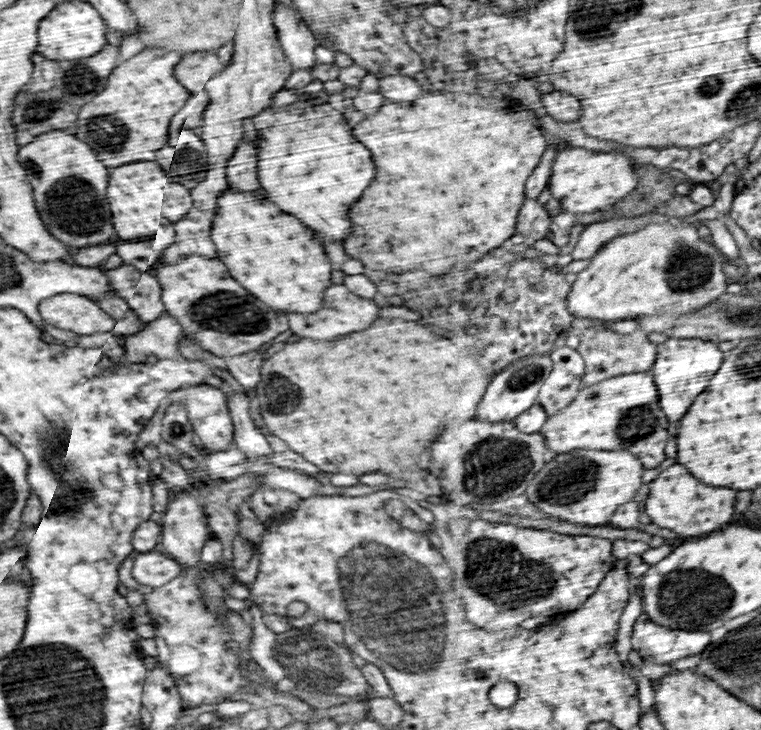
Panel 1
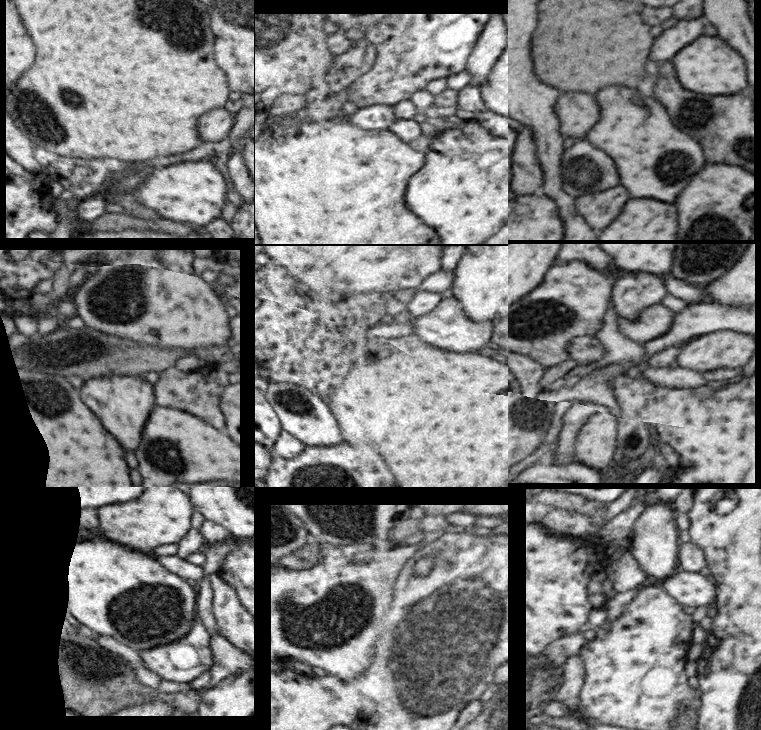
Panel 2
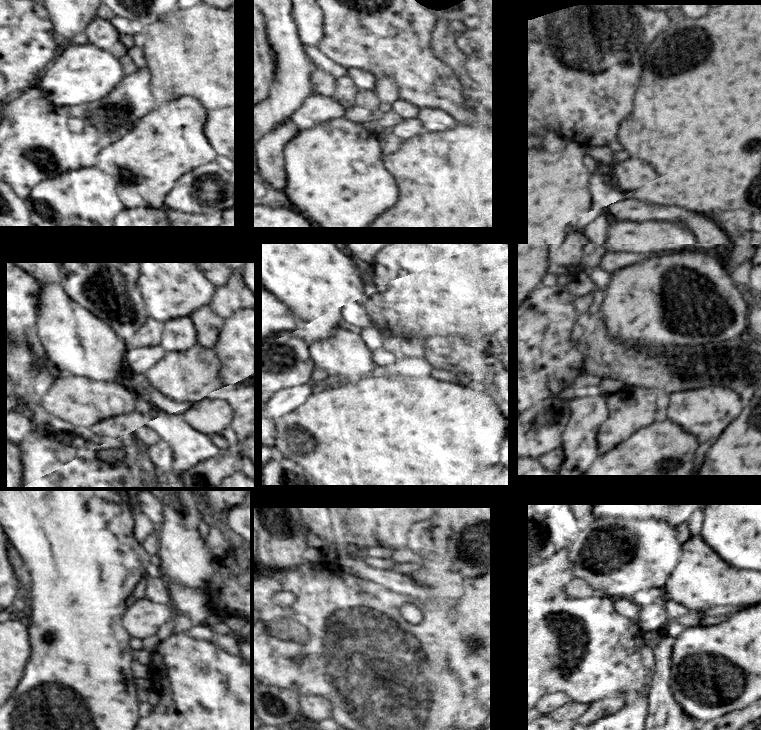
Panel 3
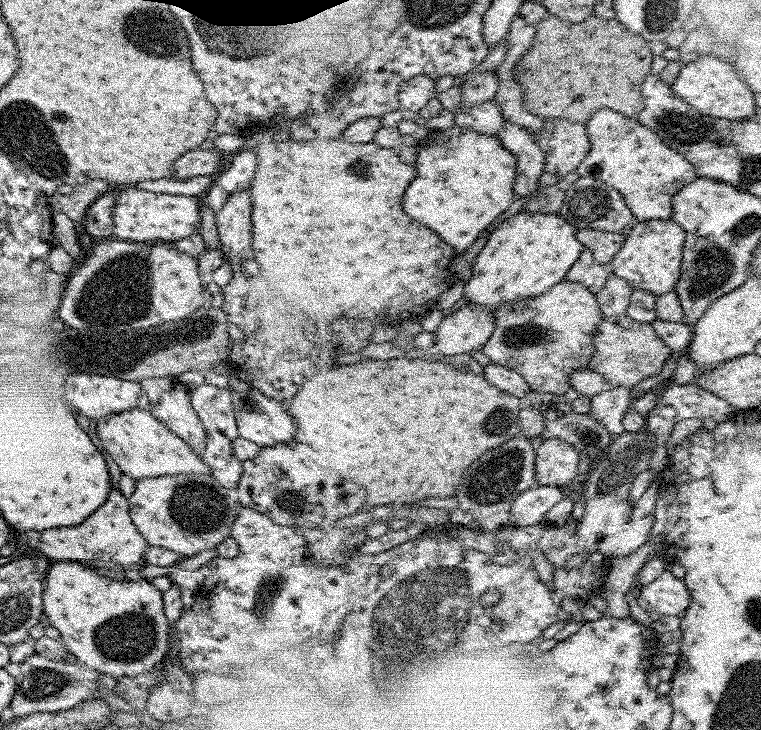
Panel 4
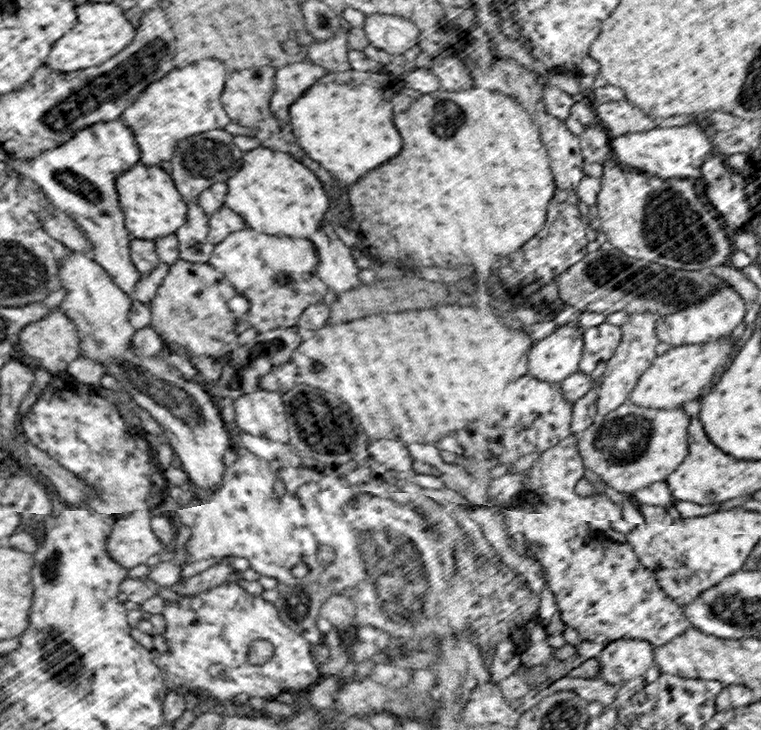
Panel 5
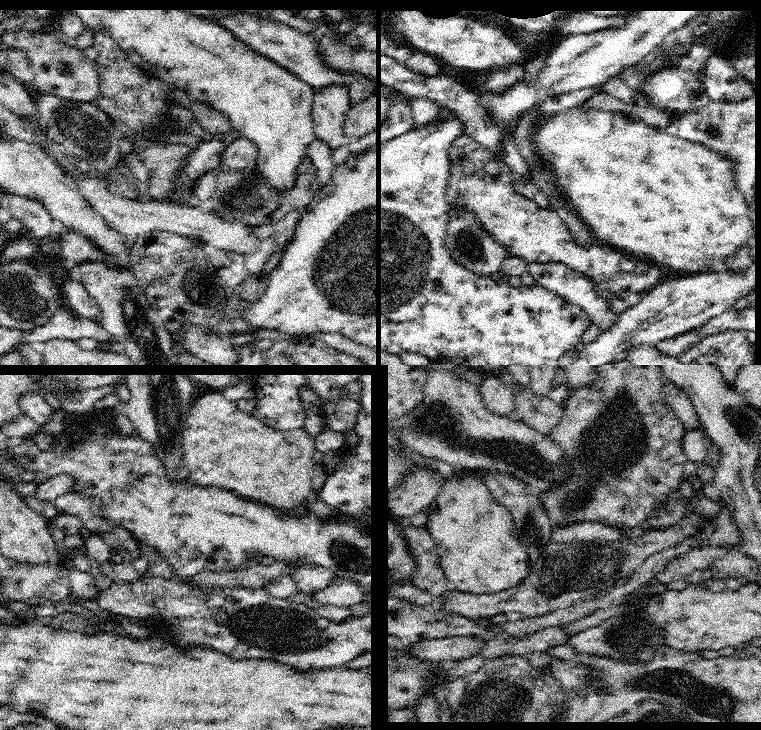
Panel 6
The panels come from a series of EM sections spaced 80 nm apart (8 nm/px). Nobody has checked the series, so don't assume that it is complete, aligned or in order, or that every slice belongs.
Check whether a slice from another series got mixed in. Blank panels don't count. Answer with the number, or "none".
6

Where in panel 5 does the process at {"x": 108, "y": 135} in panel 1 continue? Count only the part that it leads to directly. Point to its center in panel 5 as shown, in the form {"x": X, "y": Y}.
{"x": 184, "y": 102}

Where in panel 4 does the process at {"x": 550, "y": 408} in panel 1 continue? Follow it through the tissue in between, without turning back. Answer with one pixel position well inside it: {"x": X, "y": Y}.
{"x": 212, "y": 403}

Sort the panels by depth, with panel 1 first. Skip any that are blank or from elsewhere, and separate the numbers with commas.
1, 2, 3, 4, 5

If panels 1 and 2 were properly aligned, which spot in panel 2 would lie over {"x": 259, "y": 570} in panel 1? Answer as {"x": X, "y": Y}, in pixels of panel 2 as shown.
{"x": 582, "y": 594}

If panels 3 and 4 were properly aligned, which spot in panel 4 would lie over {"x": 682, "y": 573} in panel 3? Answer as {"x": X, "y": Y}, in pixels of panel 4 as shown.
{"x": 128, "y": 534}

